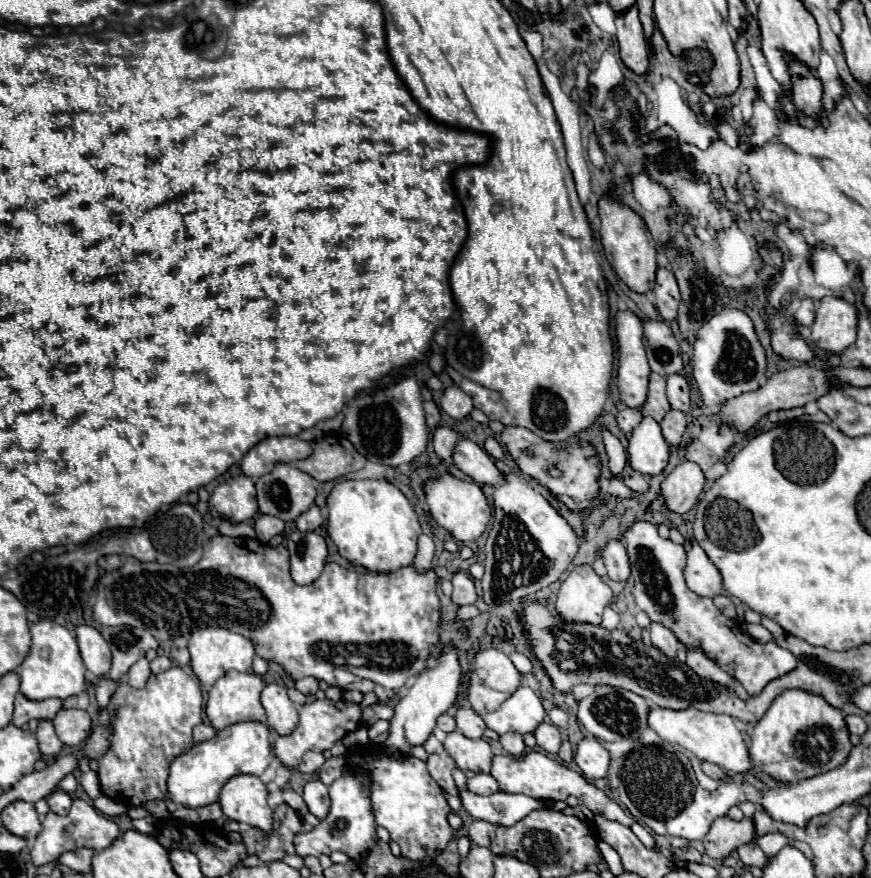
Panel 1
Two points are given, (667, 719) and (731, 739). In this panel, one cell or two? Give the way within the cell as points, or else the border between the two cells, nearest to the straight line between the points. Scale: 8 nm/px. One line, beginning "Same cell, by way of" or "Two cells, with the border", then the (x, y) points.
Same cell, by way of (699, 735)

